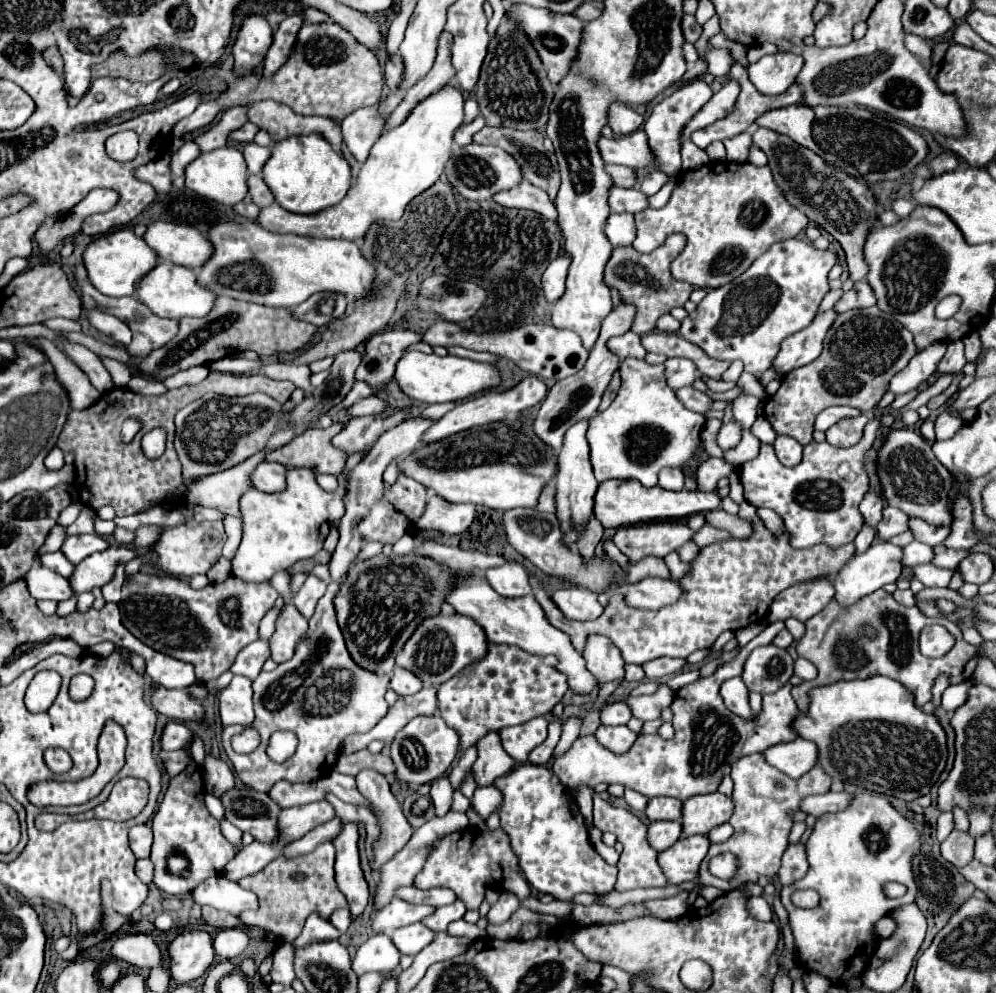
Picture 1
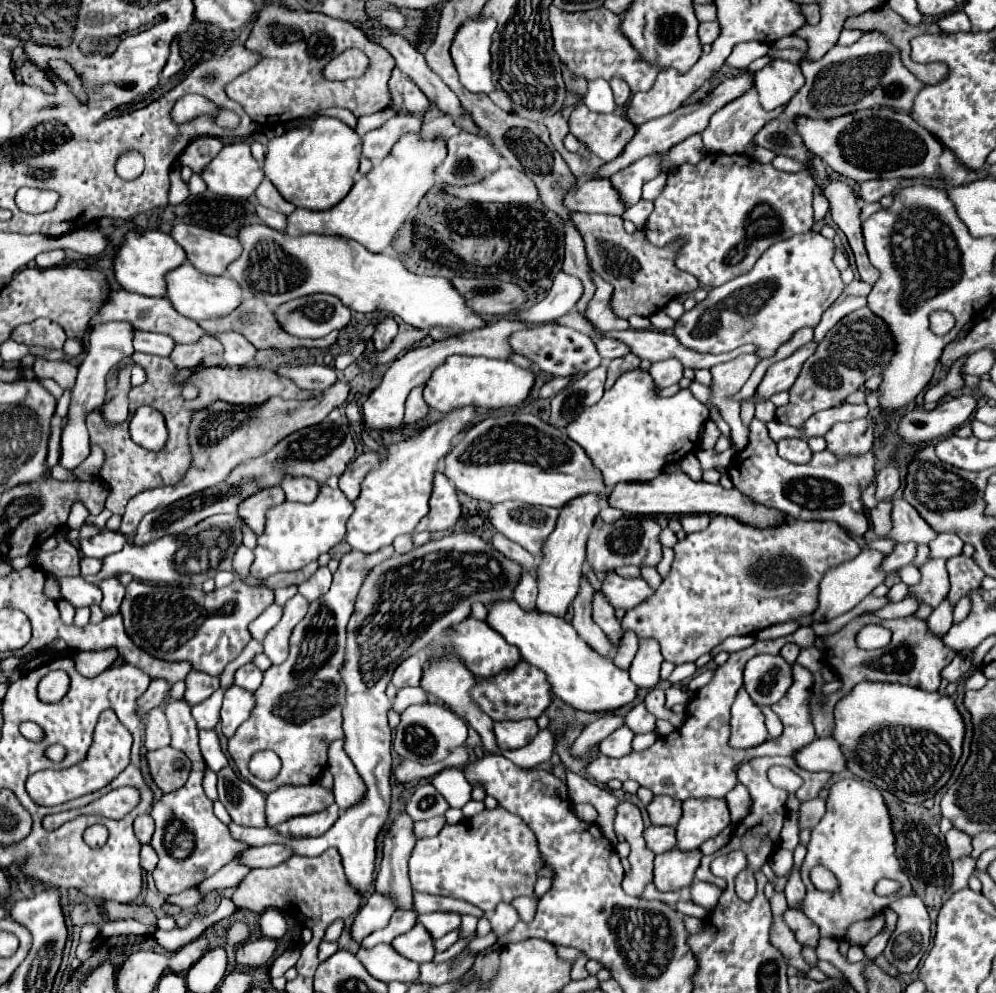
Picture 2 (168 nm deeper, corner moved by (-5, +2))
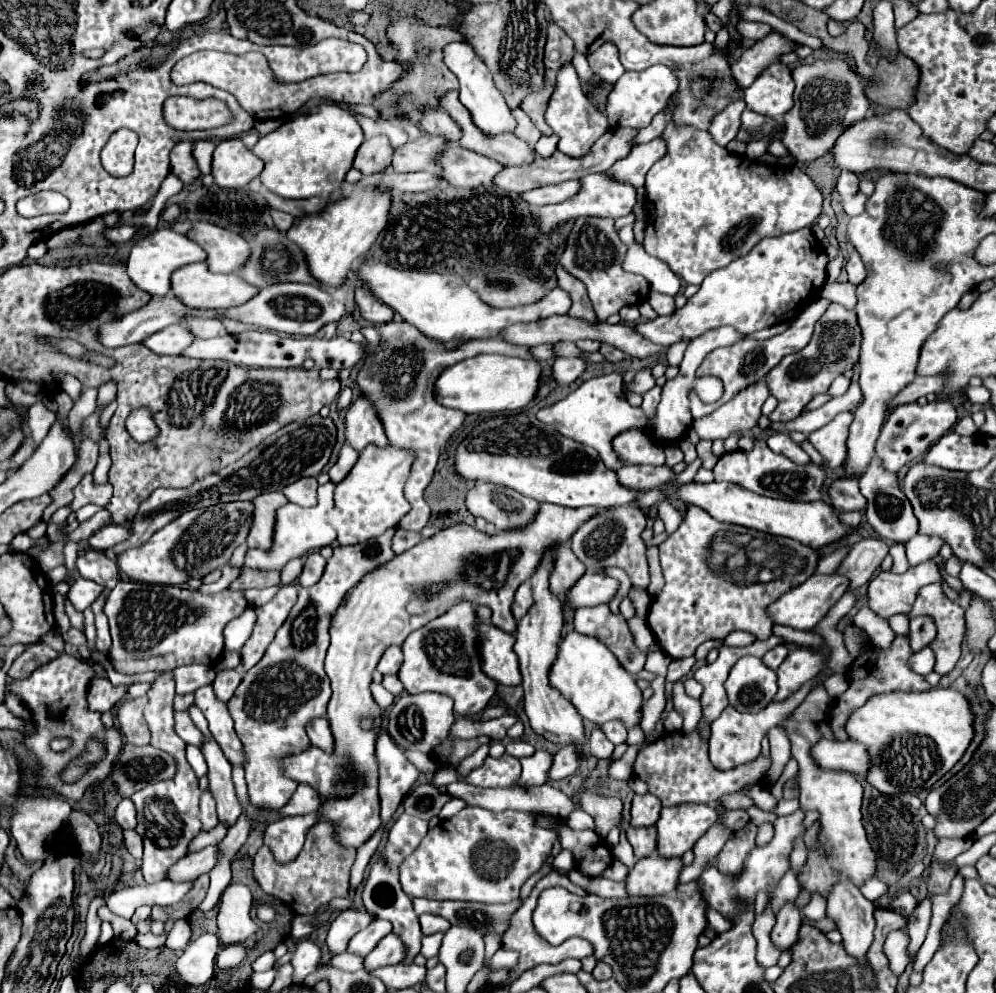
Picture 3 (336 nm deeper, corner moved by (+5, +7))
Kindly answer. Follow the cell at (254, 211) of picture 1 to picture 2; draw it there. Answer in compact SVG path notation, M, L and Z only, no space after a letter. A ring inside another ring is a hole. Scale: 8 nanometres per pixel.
M256 204L256 214L260 216L260 220L268 226L272 226L274 230L284 230L286 228L286 216L276 212L276 210L270 210L270 208L264 208L262 204Z

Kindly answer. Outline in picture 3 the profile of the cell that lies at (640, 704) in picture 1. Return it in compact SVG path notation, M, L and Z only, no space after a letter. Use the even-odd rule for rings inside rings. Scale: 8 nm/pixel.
M620 721L604 723L600 729L606 733L606 737L608 737L614 745L620 745L620 743L626 741L626 727L624 727Z

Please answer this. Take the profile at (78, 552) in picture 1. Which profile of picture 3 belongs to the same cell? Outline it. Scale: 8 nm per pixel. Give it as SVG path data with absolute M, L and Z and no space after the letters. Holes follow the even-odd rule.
M110 523L110 525L102 527L100 531L96 531L96 533L94 533L94 535L88 539L88 543L90 543L94 549L100 549L100 551L104 551L104 549L110 549L110 547L114 547L116 543L122 543L122 541L126 541L130 535L132 535L132 529L130 529L130 527L124 527L124 525Z

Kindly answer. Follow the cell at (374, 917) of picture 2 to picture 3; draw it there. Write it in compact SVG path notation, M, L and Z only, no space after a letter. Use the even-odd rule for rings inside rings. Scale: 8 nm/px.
M350 909L350 911L338 913L328 929L328 937L326 937L328 953L332 957L338 953L344 953L348 947L348 941L358 931L362 931L370 921L372 921L372 917L364 909Z

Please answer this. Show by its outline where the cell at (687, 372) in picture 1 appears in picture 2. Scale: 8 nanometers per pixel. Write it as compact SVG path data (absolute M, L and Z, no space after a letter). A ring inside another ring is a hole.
M676 358L674 360L660 360L650 366L650 374L652 374L658 388L666 388L666 386L680 382L680 378L684 374L684 366Z

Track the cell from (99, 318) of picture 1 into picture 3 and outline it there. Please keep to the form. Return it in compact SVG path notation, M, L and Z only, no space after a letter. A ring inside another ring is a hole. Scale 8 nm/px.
M172 325L150 335L144 345L158 355L180 355L192 341L194 335L184 325Z

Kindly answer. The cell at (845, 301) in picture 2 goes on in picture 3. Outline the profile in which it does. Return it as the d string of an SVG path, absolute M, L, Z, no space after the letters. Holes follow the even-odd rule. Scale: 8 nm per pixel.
M818 299L814 301L806 311L802 311L802 315L798 315L798 319L780 335L774 335L772 339L766 339L766 341L756 341L756 339L744 339L736 345L730 345L730 347L722 347L722 349L716 349L712 351L704 363L698 367L696 371L696 377L706 377L706 375L714 375L718 377L722 383L724 383L724 395L716 401L716 403L702 403L700 398L694 391L689 394L690 411L692 411L692 417L694 419L700 419L700 417L706 417L710 415L712 411L716 411L720 405L724 405L726 401L730 401L738 391L750 387L750 385L756 385L760 383L768 373L770 369L774 369L782 357L790 355L790 353L798 353L800 349L806 347L806 343L810 341L812 337L812 331L814 331L814 323L820 319L820 315L826 311L828 307L828 299Z

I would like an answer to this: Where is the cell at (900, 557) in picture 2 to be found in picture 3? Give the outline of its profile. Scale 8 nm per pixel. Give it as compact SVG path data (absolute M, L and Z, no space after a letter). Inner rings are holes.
M864 539L848 551L848 555L836 567L834 573L846 575L846 579L850 579L848 589L854 591L854 589L866 585L872 579L874 571L880 567L880 563L886 555L888 555L888 545L884 541Z

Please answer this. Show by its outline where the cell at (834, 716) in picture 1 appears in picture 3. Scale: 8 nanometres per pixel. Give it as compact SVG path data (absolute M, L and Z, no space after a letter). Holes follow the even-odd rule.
M948 687L924 693L884 693L852 713L846 723L852 739L864 743L874 757L866 781L878 791L918 795L942 779L966 753L974 739L974 713L968 697Z

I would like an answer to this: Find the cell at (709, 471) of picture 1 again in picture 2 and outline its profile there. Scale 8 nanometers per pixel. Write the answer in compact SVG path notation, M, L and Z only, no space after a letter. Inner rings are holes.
M688 454L680 460L680 466L682 470L692 478L692 480L702 480L702 468L700 468L700 462L694 454Z

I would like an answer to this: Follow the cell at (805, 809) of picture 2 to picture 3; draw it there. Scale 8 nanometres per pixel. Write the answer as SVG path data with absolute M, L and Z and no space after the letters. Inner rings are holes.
M798 809L796 813L786 815L786 817L776 817L772 841L764 847L754 847L750 851L742 873L726 875L726 873L720 873L716 867L708 867L698 879L698 883L702 887L702 895L706 895L708 905L712 909L716 909L724 919L732 921L734 915L740 915L746 909L746 905L754 903L754 897L758 891L770 893L772 887L778 885L782 875L790 869L790 853L794 849L794 841L798 837L802 837L804 831L806 829L804 829L804 811L802 809Z

